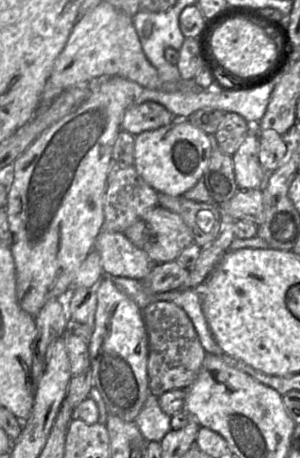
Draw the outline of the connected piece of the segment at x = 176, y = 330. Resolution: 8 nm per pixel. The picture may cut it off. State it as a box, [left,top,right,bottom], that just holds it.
[143,301,206,397]

